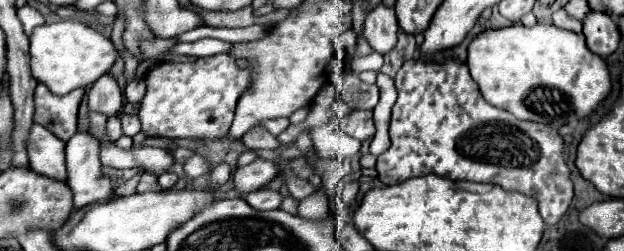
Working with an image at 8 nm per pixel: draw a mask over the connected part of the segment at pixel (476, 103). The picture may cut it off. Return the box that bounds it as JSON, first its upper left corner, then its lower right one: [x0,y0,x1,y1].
[376,56,574,226]

